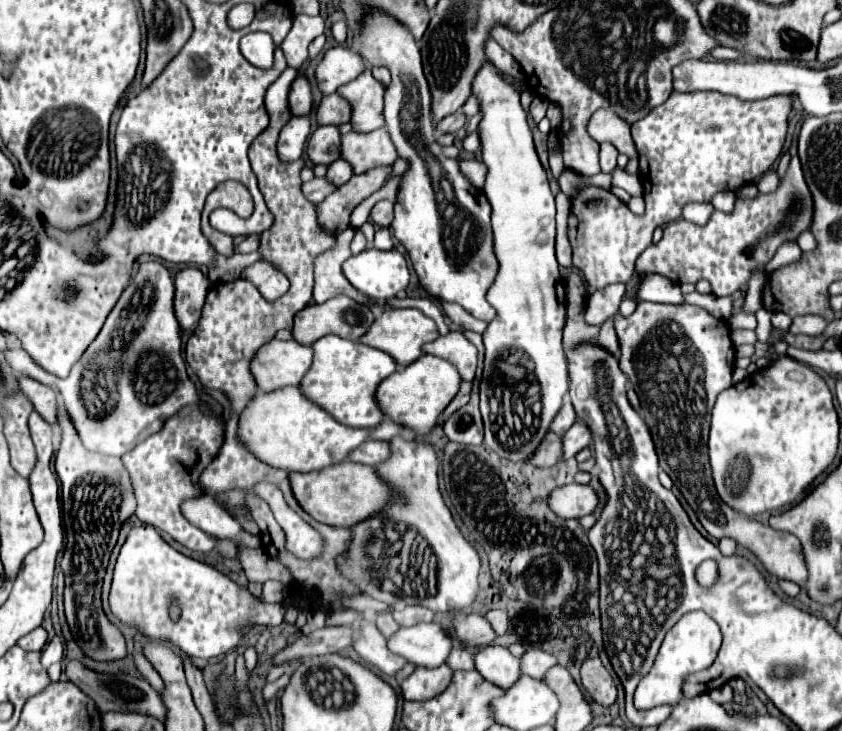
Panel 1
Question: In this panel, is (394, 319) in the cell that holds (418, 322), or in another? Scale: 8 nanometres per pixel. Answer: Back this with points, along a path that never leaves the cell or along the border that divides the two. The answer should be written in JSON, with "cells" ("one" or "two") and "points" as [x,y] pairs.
{"cells":"one","points":[[418,324]]}

